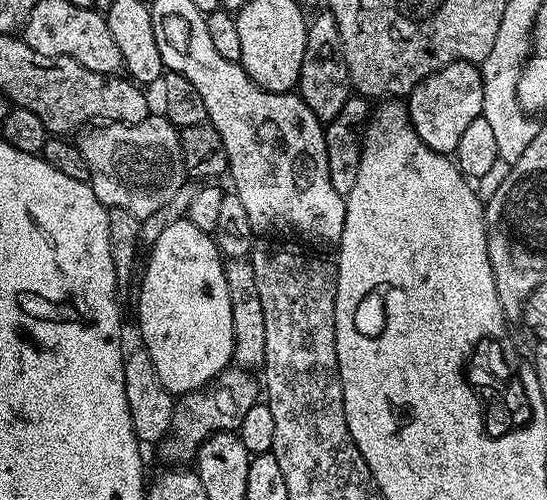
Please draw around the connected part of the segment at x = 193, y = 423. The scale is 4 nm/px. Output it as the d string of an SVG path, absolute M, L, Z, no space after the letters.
M230 368L205 386L182 394L176 399L171 416L171 428L162 436L156 447L157 454L170 467L181 468L192 463L197 456L197 449L208 440L211 434L240 431L243 416L259 401L259 382L248 370Z

